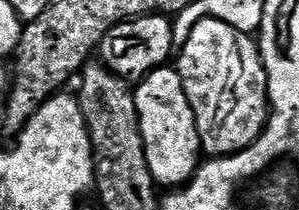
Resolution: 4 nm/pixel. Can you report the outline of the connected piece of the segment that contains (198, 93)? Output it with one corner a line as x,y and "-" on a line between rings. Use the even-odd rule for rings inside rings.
204,20
199,22
199,26
195,26
195,30
191,30
191,38
187,38
187,42
180,45
176,60
177,73
181,76
183,90
195,114
202,153
209,158
234,156
239,150
255,143
261,136
265,123
269,121
271,111
269,79
265,73
265,62
258,41
252,35
227,26
227,22

